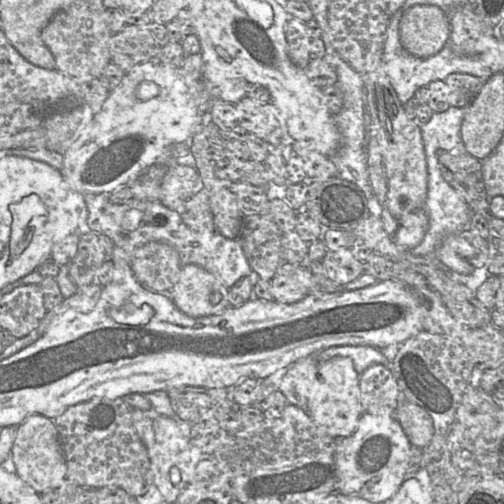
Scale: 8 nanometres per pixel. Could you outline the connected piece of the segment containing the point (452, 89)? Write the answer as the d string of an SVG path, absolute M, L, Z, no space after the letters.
M452 73L444 80L448 87L450 106L467 108L479 93L486 80L466 73Z

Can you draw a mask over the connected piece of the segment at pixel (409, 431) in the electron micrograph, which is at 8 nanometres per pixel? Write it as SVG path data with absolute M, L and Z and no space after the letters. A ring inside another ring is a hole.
M406 400L400 401L394 418L398 421L413 447L426 448L434 434L433 421L422 407Z

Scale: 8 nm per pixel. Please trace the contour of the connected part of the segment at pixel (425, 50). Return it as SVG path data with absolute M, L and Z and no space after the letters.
M434 5L412 6L401 17L399 34L408 53L429 58L449 44L450 16Z

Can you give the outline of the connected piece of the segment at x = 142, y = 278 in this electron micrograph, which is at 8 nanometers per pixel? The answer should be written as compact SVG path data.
M148 242L130 256L137 281L147 289L168 294L176 284L181 264L177 251L164 242Z

